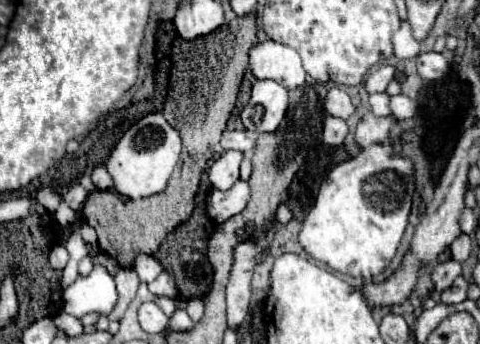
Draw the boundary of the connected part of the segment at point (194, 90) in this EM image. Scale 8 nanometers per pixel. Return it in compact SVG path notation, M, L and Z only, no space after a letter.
M243 16L235 22L235 28L225 26L195 40L183 40L177 36L171 44L171 76L163 116L175 126L175 130L179 130L183 152L181 168L171 176L167 188L141 200L123 200L113 190L95 190L87 196L83 214L87 224L97 232L99 250L117 258L121 268L133 268L137 254L155 254L167 234L183 224L195 208L201 174L213 156L213 146L219 142L231 110L235 108L239 84L249 64L247 52L257 42L255 16Z

